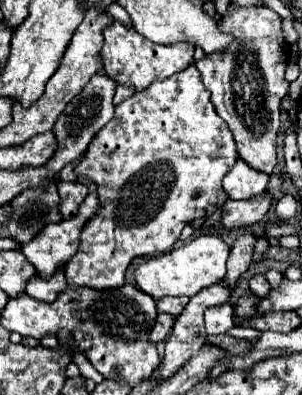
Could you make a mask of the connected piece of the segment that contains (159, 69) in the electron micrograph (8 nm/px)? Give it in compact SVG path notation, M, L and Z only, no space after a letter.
M113 22L103 30L103 48L101 48L101 58L103 58L103 70L105 74L115 80L117 84L129 84L135 86L137 92L143 92L147 86L151 86L157 80L165 80L181 70L185 70L193 62L193 50L195 46L191 44L155 44L147 38L143 38L135 28L127 28L121 22Z

